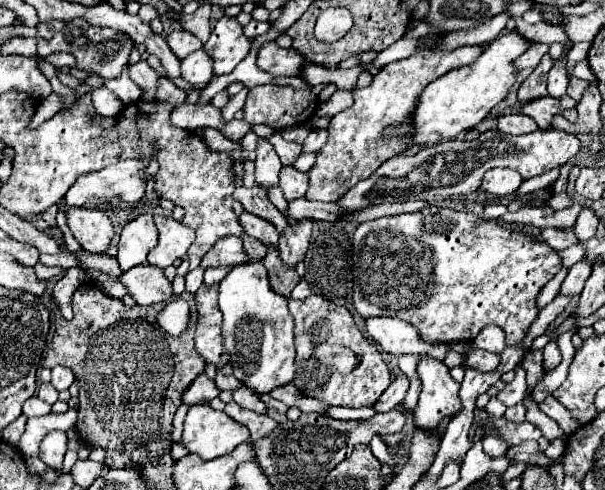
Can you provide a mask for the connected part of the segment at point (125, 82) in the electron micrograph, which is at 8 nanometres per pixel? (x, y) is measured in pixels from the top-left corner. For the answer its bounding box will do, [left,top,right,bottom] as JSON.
[104,64,141,104]

